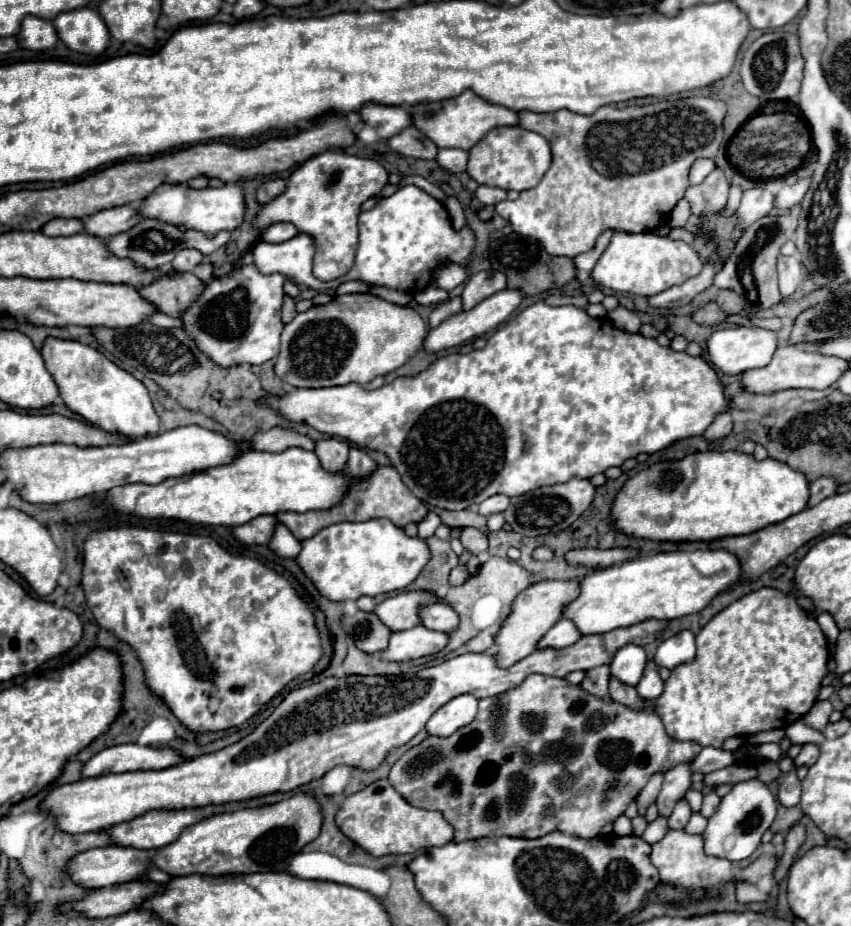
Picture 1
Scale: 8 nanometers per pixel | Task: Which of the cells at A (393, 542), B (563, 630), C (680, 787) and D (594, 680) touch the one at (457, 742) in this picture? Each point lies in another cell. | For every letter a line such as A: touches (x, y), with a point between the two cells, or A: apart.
A: apart
B: apart
C: touches (676, 765)
D: touches (592, 694)

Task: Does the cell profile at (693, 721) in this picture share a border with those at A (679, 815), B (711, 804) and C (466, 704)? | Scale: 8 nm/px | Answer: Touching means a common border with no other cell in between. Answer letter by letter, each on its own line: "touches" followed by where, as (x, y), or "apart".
A: apart
B: apart
C: apart

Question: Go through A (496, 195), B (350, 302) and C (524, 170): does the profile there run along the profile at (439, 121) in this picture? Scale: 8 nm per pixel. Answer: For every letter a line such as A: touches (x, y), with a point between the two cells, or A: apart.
A: apart
B: apart
C: touches (489, 131)

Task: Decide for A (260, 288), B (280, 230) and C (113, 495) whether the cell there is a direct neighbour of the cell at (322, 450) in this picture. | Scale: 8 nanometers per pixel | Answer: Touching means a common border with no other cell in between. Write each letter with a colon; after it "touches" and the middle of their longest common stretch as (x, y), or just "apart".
A: apart
B: apart
C: touches (327, 469)

